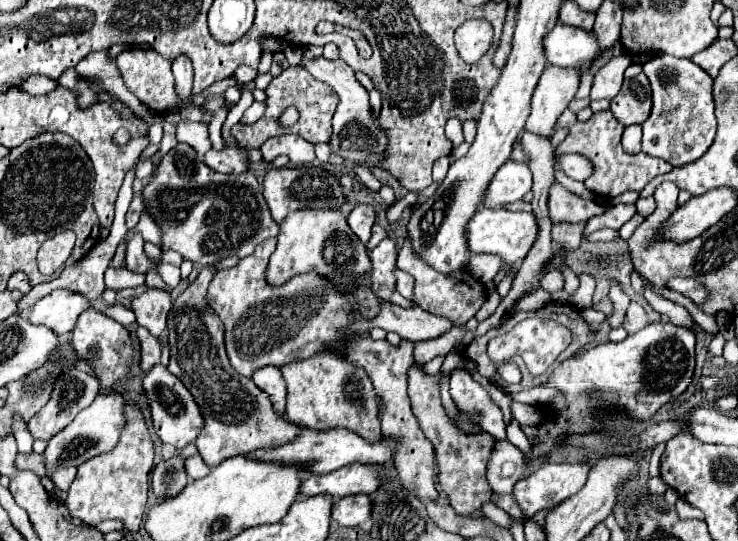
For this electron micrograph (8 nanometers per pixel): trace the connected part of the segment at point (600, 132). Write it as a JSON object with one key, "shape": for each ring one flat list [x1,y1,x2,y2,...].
{"shape":[[566,110,560,120,556,122,556,128,566,128,568,134,566,138,558,144,556,148,556,154,566,154,566,152,576,152,576,154,582,154,586,156,588,160,592,160,594,164,594,172,592,176,584,182,584,186,602,196,602,198,616,198,624,192,630,192,630,190,636,190,640,192,654,176,658,174,666,174,672,170,672,166,660,158,652,158,652,156,646,156,644,152,640,156,628,156,624,150,622,150,622,144,620,144,620,136,624,132,624,126,612,116,610,110,604,110,604,112,596,112,590,120,586,122,578,122,574,112]]}

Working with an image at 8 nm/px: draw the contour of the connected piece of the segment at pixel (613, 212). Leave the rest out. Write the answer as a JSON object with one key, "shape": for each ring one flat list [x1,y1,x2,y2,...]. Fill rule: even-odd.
{"shape":[[618,204,614,208,610,208,608,212,604,212,602,216,594,216,586,222,586,228,582,232,582,236,586,238,588,234,592,234,594,230,600,230,600,228,614,228,614,230,620,230,620,226,624,222,628,222,632,216,636,214,636,206,634,204]]}

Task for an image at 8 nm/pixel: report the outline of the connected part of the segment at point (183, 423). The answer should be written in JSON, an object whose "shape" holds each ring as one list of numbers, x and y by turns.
{"shape":[[156,364,144,378,144,390,150,402,154,430,160,436,160,440,166,444,172,444,178,450,192,444,200,434,200,428,204,428,204,418,200,416,200,408,192,400,192,394,188,392,188,388,176,376,172,376,162,364]]}

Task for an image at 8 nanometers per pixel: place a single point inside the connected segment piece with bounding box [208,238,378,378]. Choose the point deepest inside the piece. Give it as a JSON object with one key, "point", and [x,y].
{"point":[264,325]}

